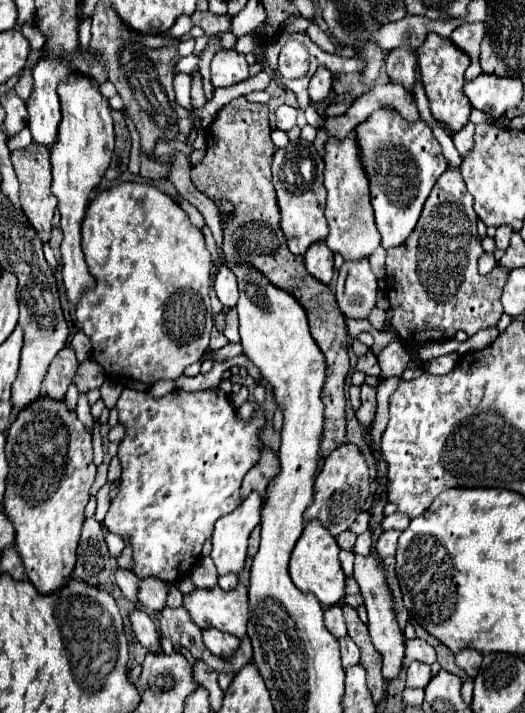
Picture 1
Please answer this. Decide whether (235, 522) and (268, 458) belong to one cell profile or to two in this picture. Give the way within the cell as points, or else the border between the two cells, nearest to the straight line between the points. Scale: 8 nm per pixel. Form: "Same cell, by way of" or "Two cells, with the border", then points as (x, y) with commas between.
Two cells, with the border (240, 499), (246, 498), (252, 491), (258, 492), (263, 498)

